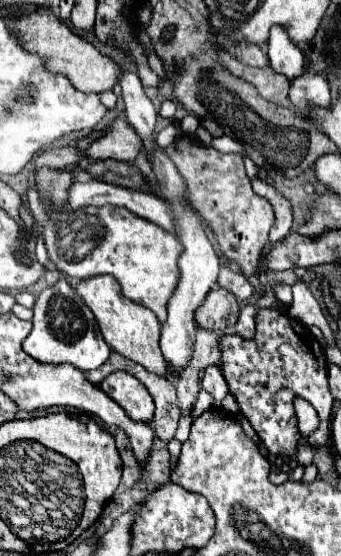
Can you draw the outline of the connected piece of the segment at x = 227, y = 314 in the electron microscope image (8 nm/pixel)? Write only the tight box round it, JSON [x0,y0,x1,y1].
[195,288,239,332]

